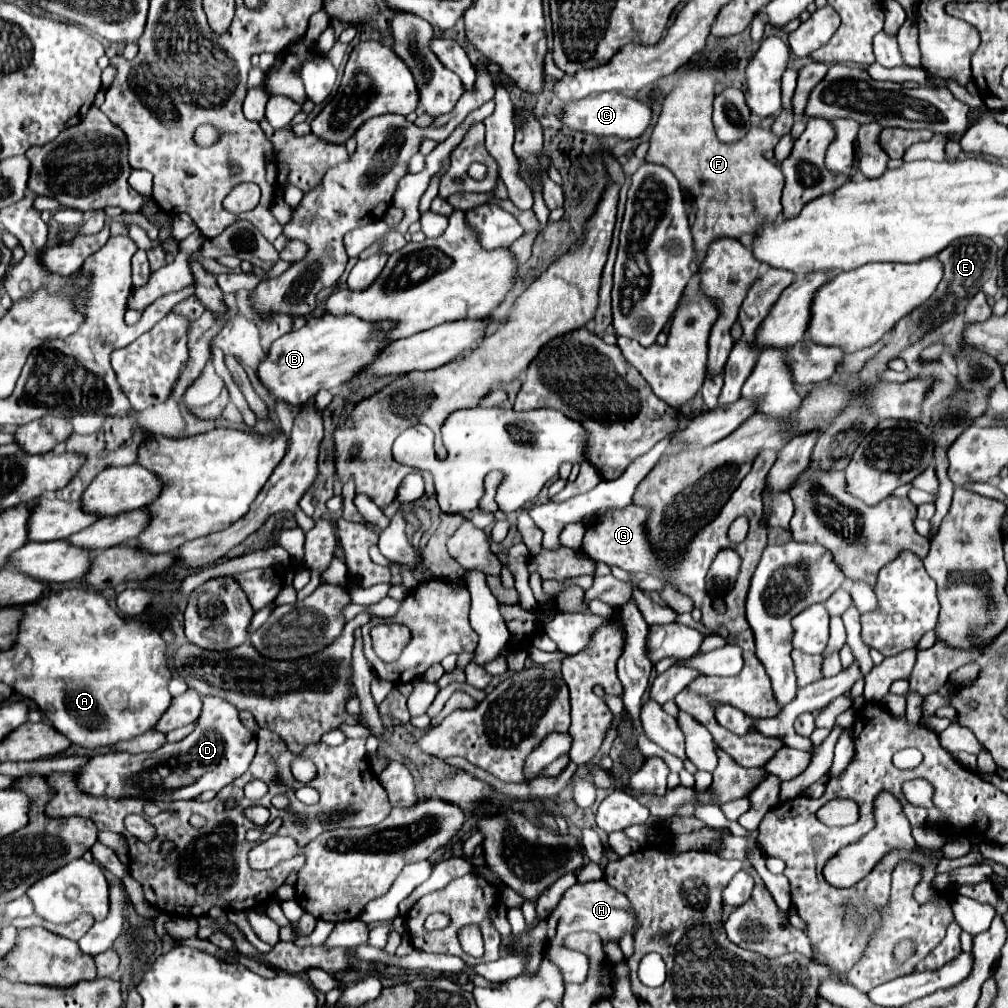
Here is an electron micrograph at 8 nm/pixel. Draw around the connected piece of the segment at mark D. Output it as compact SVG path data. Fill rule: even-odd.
M202 696L200 718L196 720L194 732L188 734L184 740L180 740L176 744L164 744L162 748L158 748L152 754L148 754L148 752L144 752L144 754L108 752L108 754L92 756L92 760L78 772L78 784L82 790L86 790L94 796L112 796L112 798L142 796L142 798L164 800L164 802L190 800L206 790L220 792L224 786L232 784L236 778L240 778L248 770L254 754L256 754L256 736L242 726L242 722L238 718L238 710L228 700L222 700L218 696Z

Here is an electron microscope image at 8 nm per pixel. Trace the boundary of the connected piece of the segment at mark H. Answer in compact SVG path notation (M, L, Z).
M604 880L574 884L572 888L568 888L564 892L560 904L548 916L548 954L562 968L565 985L571 982L580 982L588 974L588 956L564 946L564 938L570 932L580 932L580 930L596 932L596 934L600 934L602 940L608 940L608 938L618 940L624 930L634 932L634 914L632 914L630 902L626 900L624 894L610 888Z

